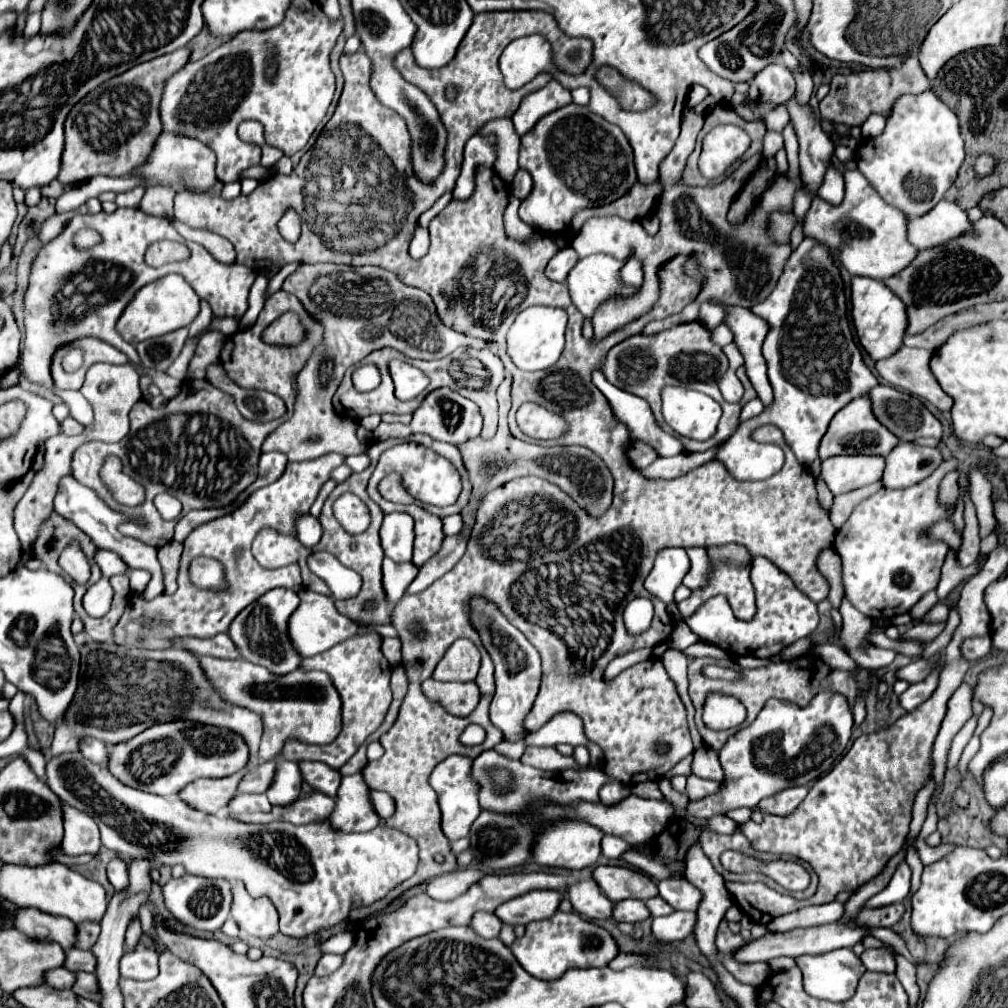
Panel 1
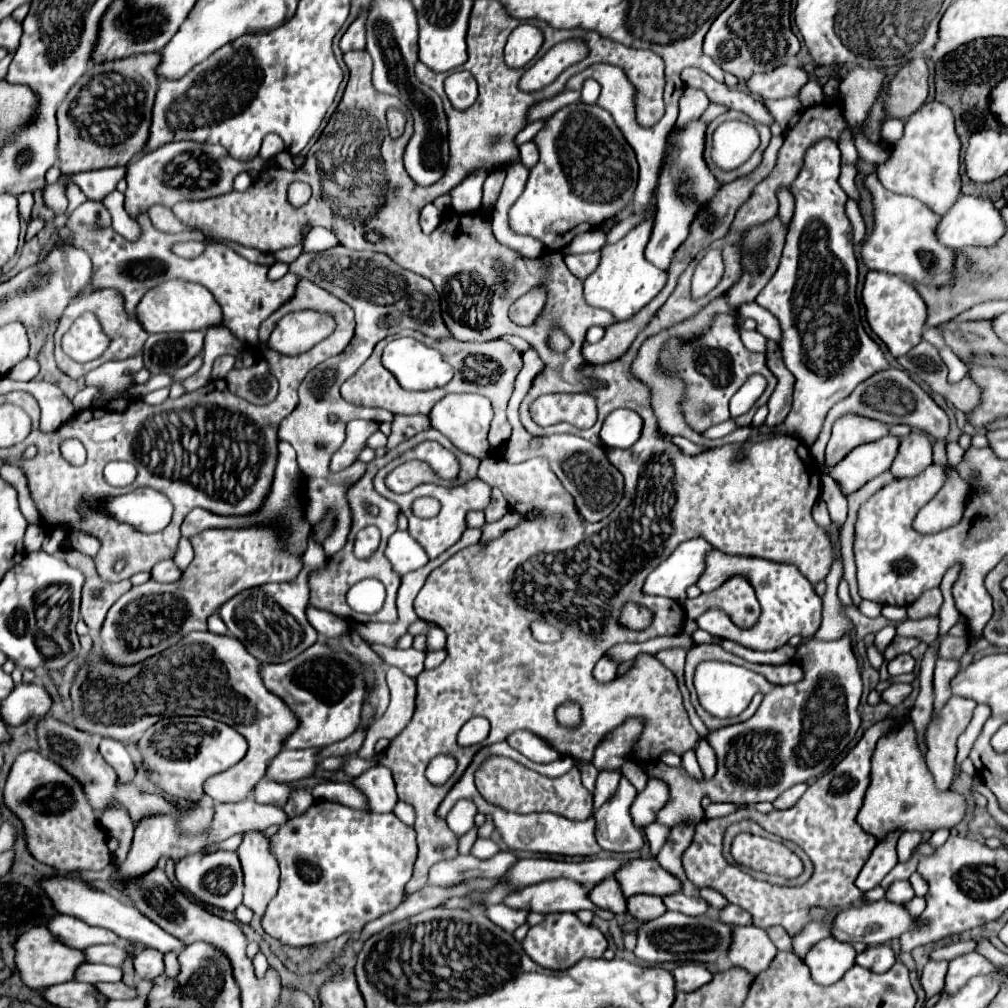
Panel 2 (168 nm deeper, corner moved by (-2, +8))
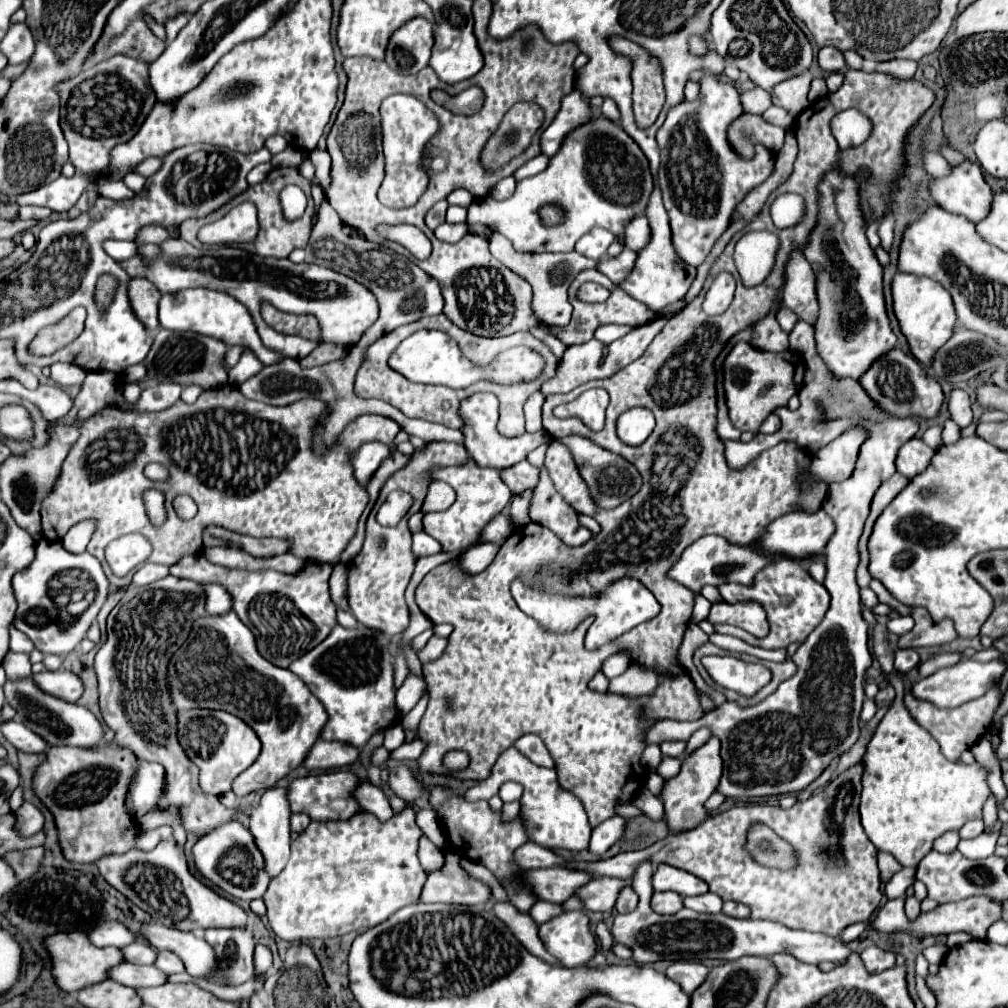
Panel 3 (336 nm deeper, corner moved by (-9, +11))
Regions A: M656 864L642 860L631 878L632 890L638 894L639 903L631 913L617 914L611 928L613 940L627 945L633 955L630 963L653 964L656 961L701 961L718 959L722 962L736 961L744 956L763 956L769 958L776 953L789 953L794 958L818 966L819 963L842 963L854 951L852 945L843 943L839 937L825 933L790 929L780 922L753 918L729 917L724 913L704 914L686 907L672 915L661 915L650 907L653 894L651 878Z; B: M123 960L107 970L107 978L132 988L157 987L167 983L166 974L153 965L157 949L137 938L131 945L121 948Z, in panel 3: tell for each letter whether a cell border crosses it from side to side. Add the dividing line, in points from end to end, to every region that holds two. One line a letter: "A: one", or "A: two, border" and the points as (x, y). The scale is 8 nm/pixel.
A: one
B: two, border (123, 960), (136, 964), (152, 965)

